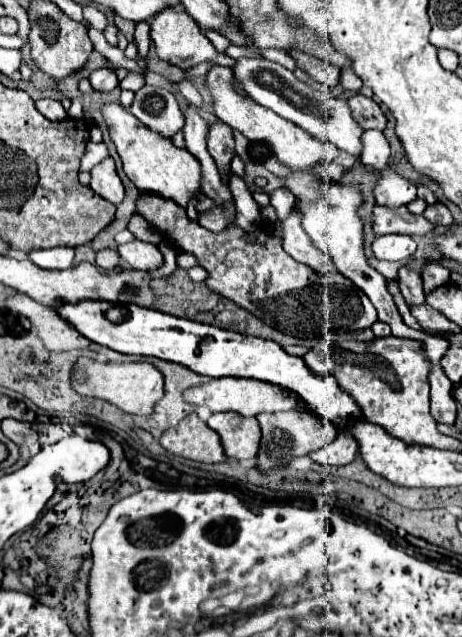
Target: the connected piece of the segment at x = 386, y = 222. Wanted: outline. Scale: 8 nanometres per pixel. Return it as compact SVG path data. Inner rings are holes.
M376 206L374 214L374 234L408 234L422 236L432 230L432 224L424 216L416 216L408 212L406 206L398 206L398 210L386 210L386 206Z

